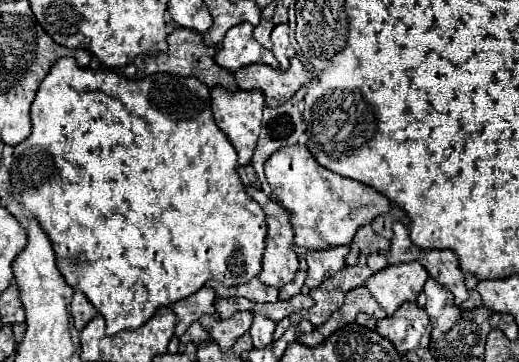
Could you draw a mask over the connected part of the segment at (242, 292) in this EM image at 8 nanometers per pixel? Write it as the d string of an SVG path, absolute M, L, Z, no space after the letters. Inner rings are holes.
M253 277L249 283L241 285L241 287L223 287L217 281L209 281L209 287L215 289L217 297L245 297L253 303L275 303L277 301L277 289L271 289L267 285L263 285L257 277Z

